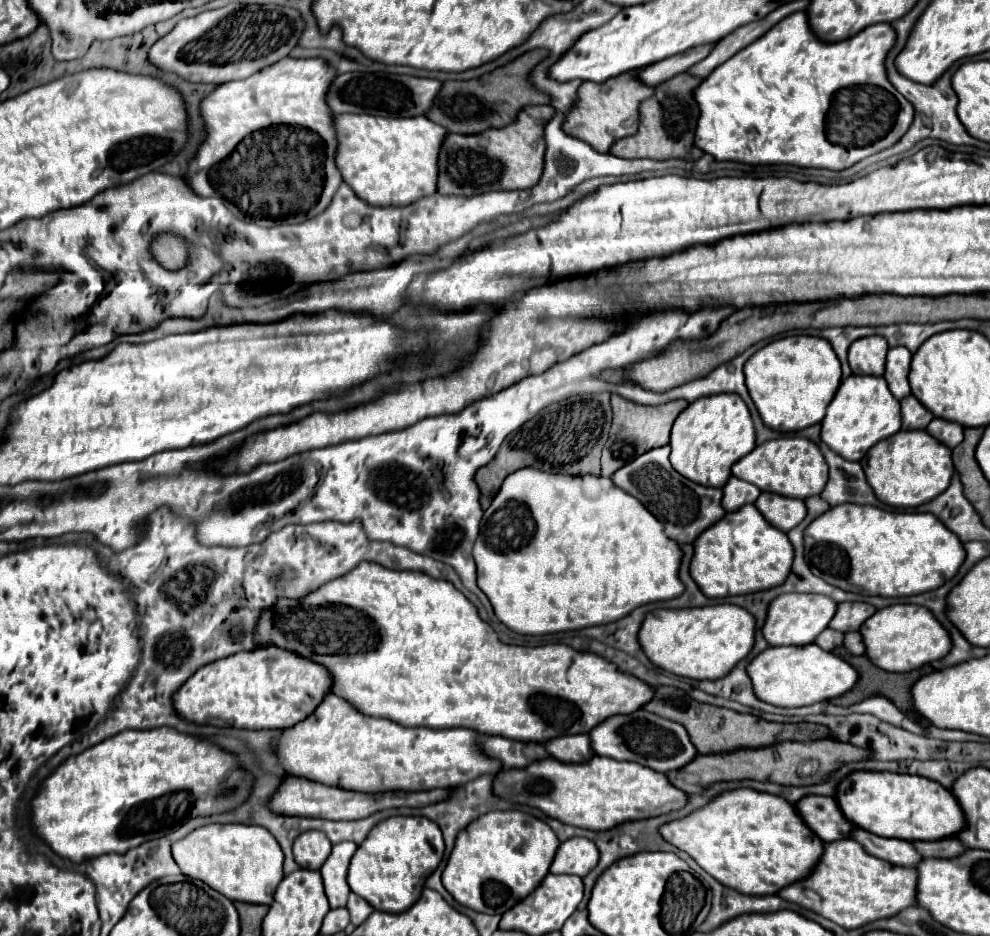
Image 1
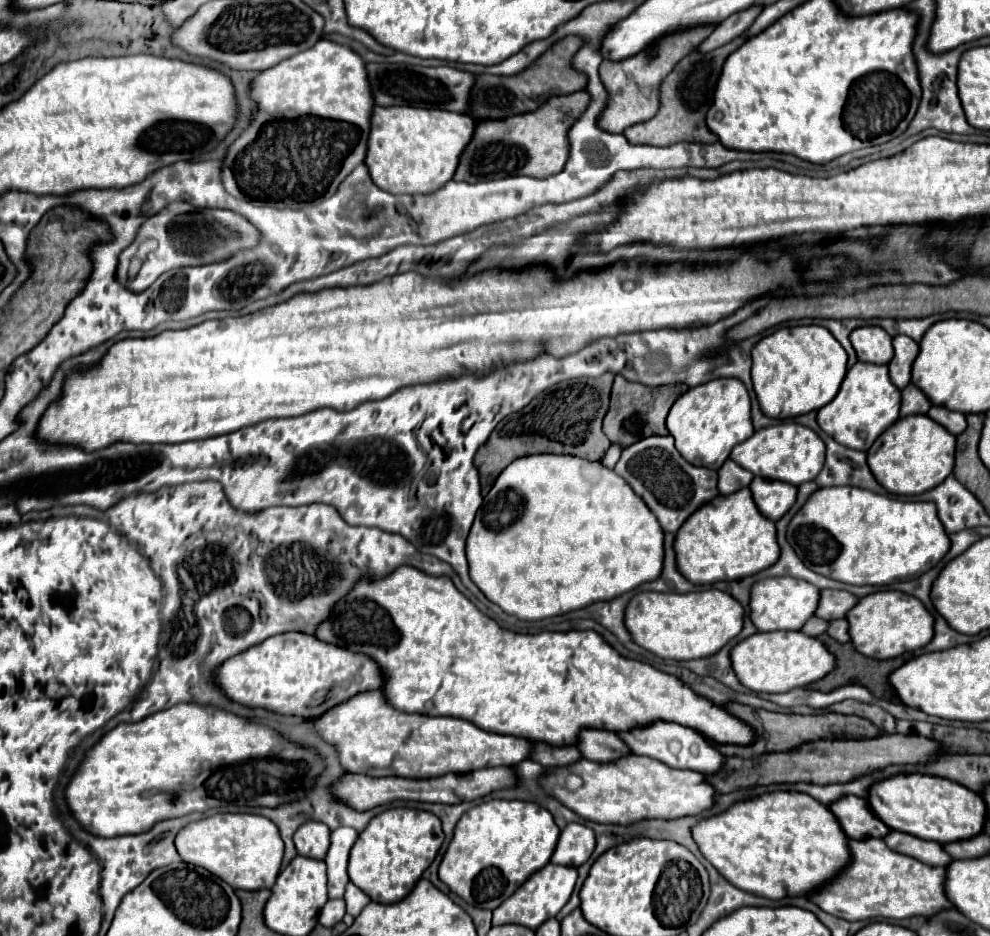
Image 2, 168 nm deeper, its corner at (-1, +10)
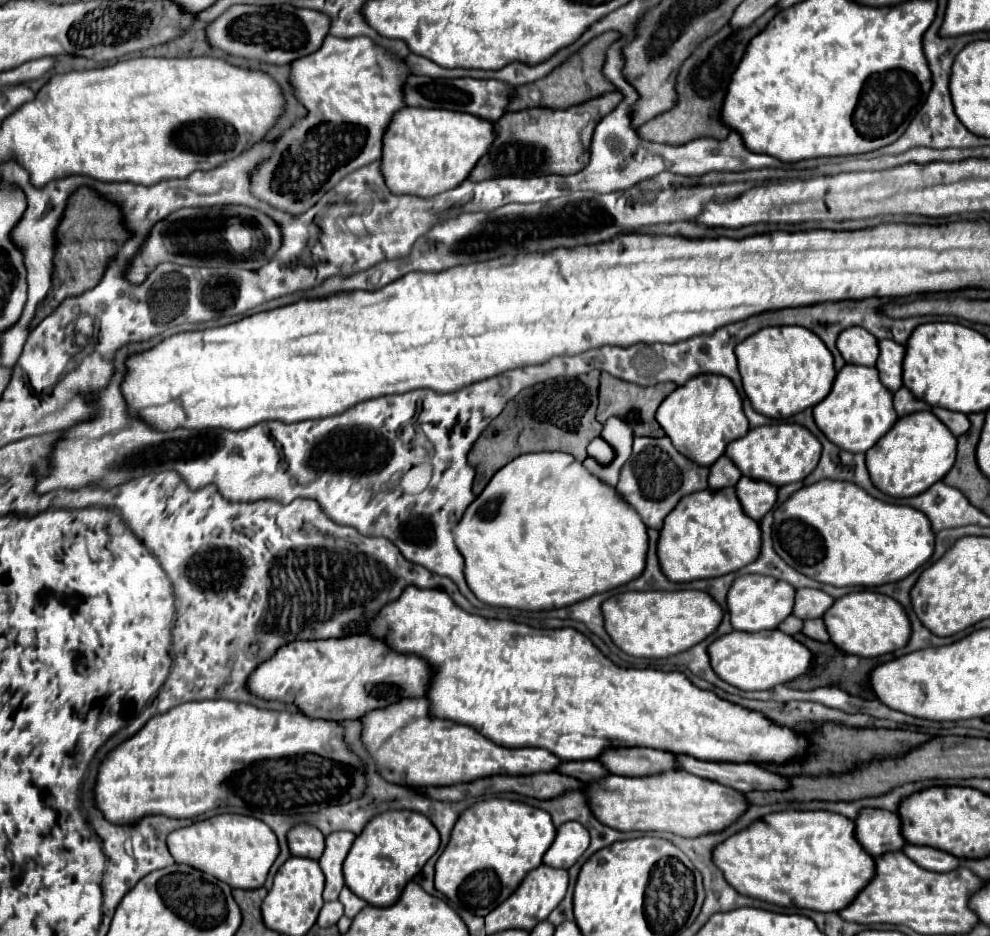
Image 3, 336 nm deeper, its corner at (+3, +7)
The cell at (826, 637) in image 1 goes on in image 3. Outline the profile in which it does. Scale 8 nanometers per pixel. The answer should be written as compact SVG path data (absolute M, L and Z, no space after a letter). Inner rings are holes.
M790 615L784 623L778 625L778 629L784 631L784 633L788 633L788 635L796 635L796 633L800 633L802 627L804 627L804 621L798 619L798 617L794 617L794 615Z

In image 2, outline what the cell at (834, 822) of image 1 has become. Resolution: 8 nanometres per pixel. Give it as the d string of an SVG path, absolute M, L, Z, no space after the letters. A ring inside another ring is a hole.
M844 796L830 810L836 814L848 838L884 838L890 834L890 828L872 812L866 798Z

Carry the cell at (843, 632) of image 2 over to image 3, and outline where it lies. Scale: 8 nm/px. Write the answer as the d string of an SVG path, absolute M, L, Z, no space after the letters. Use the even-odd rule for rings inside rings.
M808 619L808 621L804 621L802 633L808 635L808 637L812 637L812 639L816 639L816 641L822 641L822 643L830 641L830 635L826 631L824 619Z

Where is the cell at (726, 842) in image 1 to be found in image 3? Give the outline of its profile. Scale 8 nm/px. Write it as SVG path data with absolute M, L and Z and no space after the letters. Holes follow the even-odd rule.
M778 811L764 815L750 827L714 845L712 851L714 865L722 869L726 881L730 881L738 893L784 907L796 905L818 911L842 909L842 905L870 881L870 873L874 873L874 859L866 855L864 849L858 849L854 841L854 821L830 811Z

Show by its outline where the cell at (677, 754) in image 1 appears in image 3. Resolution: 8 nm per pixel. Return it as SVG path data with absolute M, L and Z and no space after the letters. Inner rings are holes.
M674 755L674 761L678 767L696 777L722 783L740 793L748 793L754 789L786 789L786 779L782 775L774 775L754 763L716 763L700 761L690 755Z

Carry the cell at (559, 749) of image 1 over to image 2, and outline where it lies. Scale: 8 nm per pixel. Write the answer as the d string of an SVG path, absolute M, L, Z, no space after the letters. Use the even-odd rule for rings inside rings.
M582 730L578 750L586 760L602 764L632 754L632 750L622 742L622 738L608 730Z

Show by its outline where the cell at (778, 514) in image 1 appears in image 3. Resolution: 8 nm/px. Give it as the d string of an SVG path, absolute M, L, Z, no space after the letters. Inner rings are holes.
M742 477L736 485L738 499L744 507L744 513L754 521L760 521L778 499L778 489L766 481L754 481L750 477Z

